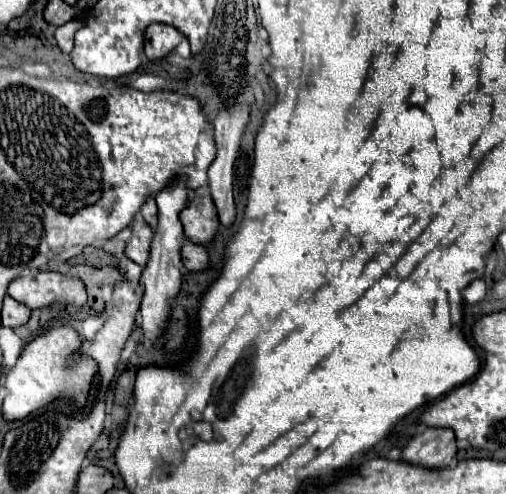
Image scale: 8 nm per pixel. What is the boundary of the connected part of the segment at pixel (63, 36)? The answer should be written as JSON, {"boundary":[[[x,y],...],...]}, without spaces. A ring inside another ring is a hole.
{"boundary":[[[75,18],[75,20],[63,24],[63,26],[59,26],[59,28],[55,30],[55,40],[57,40],[57,46],[59,46],[61,52],[69,54],[69,52],[73,50],[73,36],[75,36],[75,32],[77,32],[79,28],[81,28],[81,20]]]}

